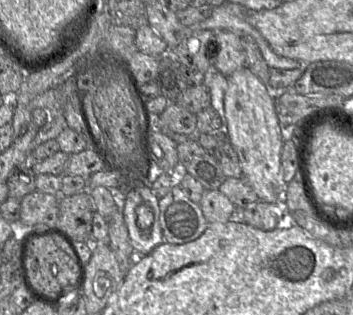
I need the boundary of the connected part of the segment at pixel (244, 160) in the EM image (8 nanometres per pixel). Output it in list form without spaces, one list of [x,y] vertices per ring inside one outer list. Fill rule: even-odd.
[[[242,67],[227,77],[224,109],[225,131],[239,157],[243,178],[253,188],[259,201],[274,204],[287,184],[283,181],[281,167],[286,131],[277,117],[275,94],[248,67]]]

